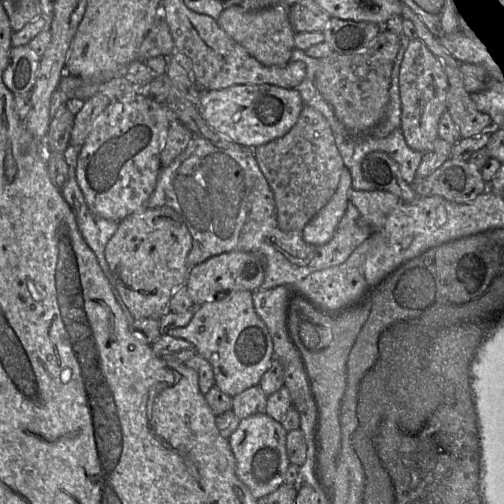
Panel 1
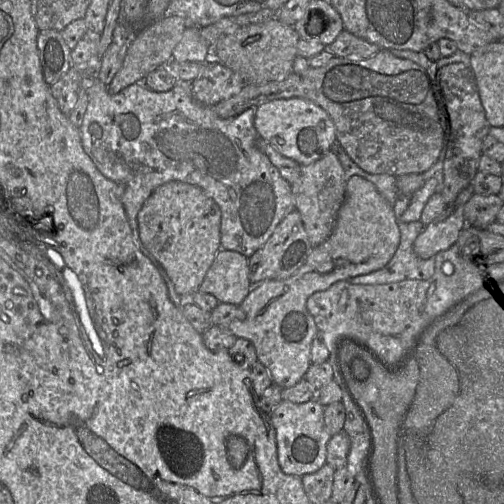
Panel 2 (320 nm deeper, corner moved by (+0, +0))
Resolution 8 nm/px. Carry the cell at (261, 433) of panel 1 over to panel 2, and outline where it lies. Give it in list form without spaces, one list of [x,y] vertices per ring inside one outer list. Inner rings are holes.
[[[316,398],[303,403],[282,400],[269,415],[276,433],[278,462],[285,474],[302,477],[326,464],[326,447],[332,436],[325,429],[324,406]]]

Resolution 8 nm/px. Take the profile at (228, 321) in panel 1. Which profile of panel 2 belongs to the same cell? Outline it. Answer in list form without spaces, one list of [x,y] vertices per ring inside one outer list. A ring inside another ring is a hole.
[[[352,176],[346,182],[345,198],[330,236],[312,248],[305,264],[291,276],[253,285],[239,305],[245,319],[231,322],[227,330],[254,345],[257,359],[268,369],[273,384],[282,388],[294,386],[304,378],[311,364],[311,345],[318,334],[314,318],[306,307],[308,297],[337,281],[383,268],[395,254],[399,242],[398,219],[392,206],[374,184]]]

